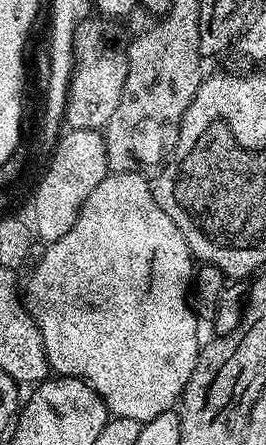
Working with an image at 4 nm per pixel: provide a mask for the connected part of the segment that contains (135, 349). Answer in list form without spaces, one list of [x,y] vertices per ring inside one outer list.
[[[142,172],[107,173],[106,178],[100,180],[100,184],[96,184],[96,188],[92,188],[92,196],[88,196],[88,200],[78,214],[76,224],[72,224],[72,232],[67,232],[65,236],[60,236],[60,240],[47,245],[44,256],[33,267],[34,275],[30,278],[30,298],[28,294],[28,309],[42,333],[44,352],[48,356],[51,371],[63,378],[79,378],[82,382],[89,382],[104,400],[107,411],[113,417],[127,418],[141,423],[152,420],[169,410],[174,410],[179,405],[182,390],[188,384],[188,380],[196,368],[200,353],[200,341],[198,342],[200,322],[188,301],[188,295],[192,290],[196,259],[190,253],[180,228],[176,228],[176,224],[172,224],[168,212],[164,212],[164,208],[160,208],[160,204],[154,198],[148,178],[146,182],[146,176]]]

